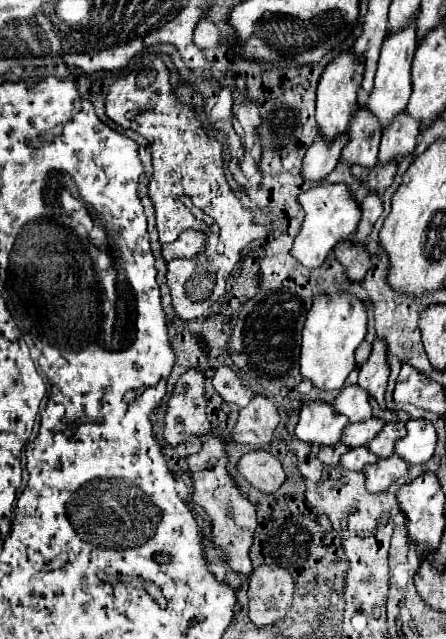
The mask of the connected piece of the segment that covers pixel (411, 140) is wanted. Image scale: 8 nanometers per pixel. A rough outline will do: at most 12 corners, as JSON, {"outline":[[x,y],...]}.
{"outline":[[400,111],[382,133],[378,161],[412,153],[418,119]]}

